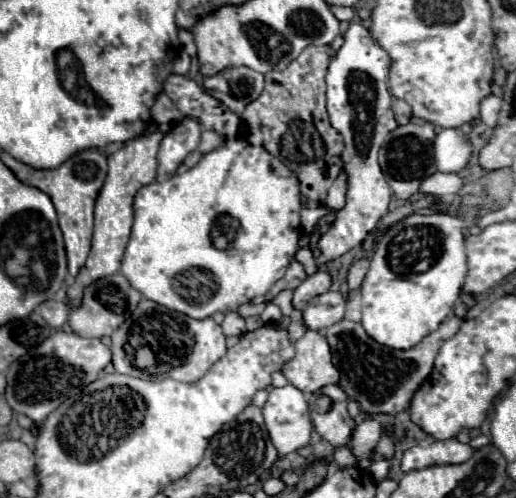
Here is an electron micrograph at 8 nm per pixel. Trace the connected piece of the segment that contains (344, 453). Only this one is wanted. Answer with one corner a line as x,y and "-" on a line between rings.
341,445
341,447
335,447
329,463
333,463
337,469
345,469
345,467
359,467
357,463
357,457
351,449
351,445

